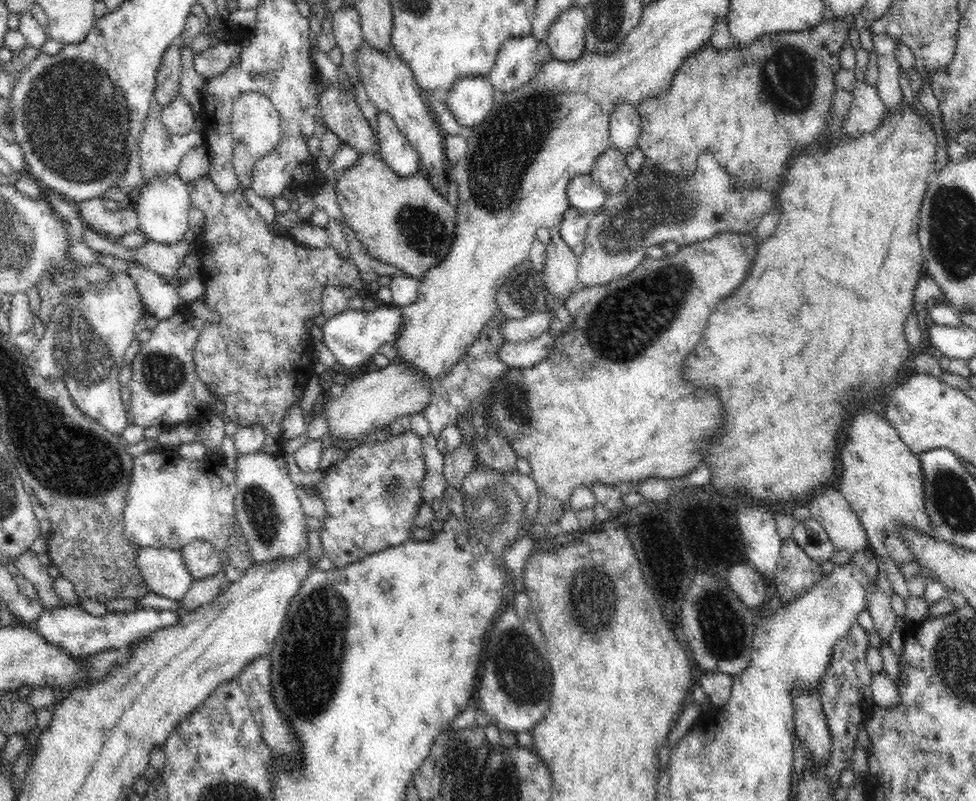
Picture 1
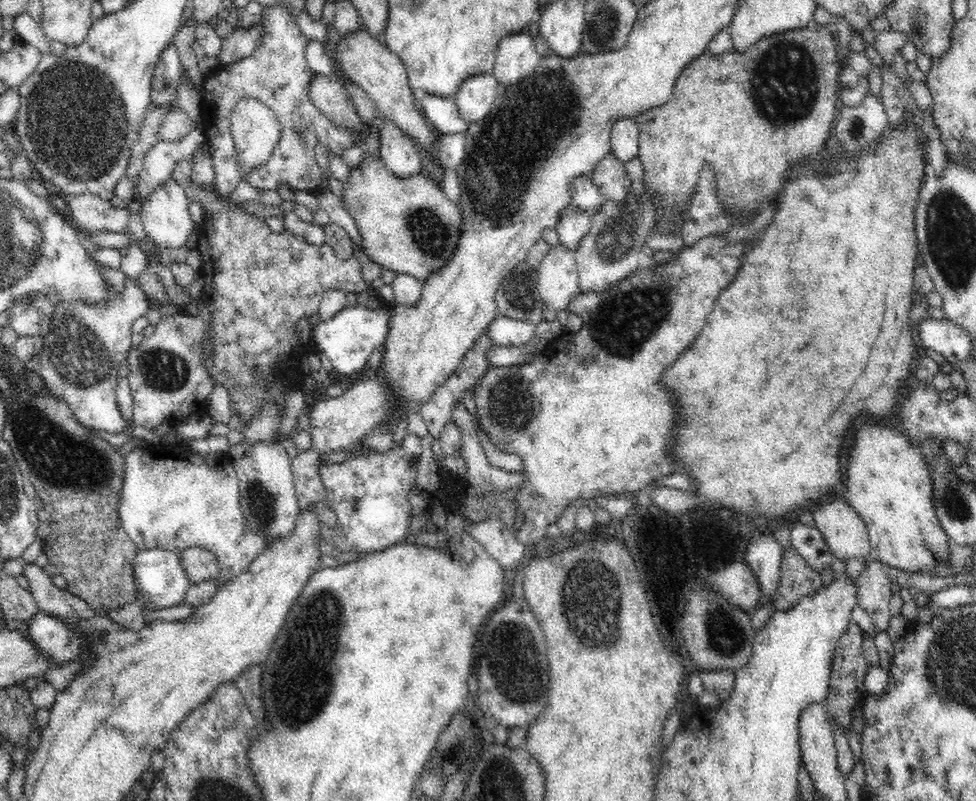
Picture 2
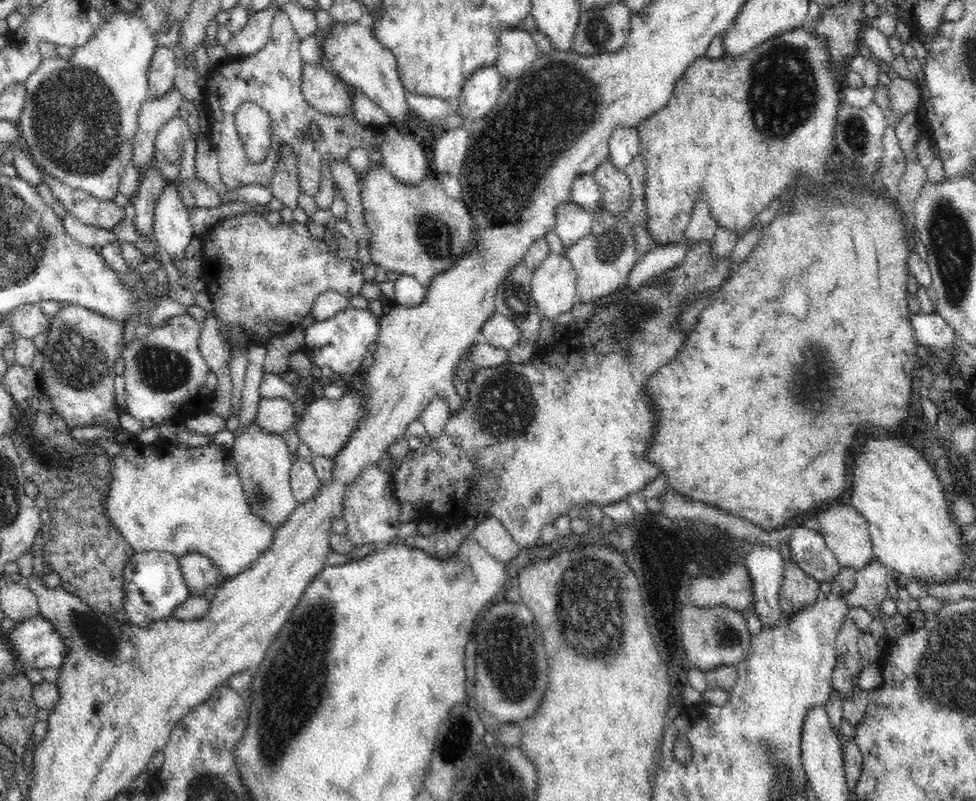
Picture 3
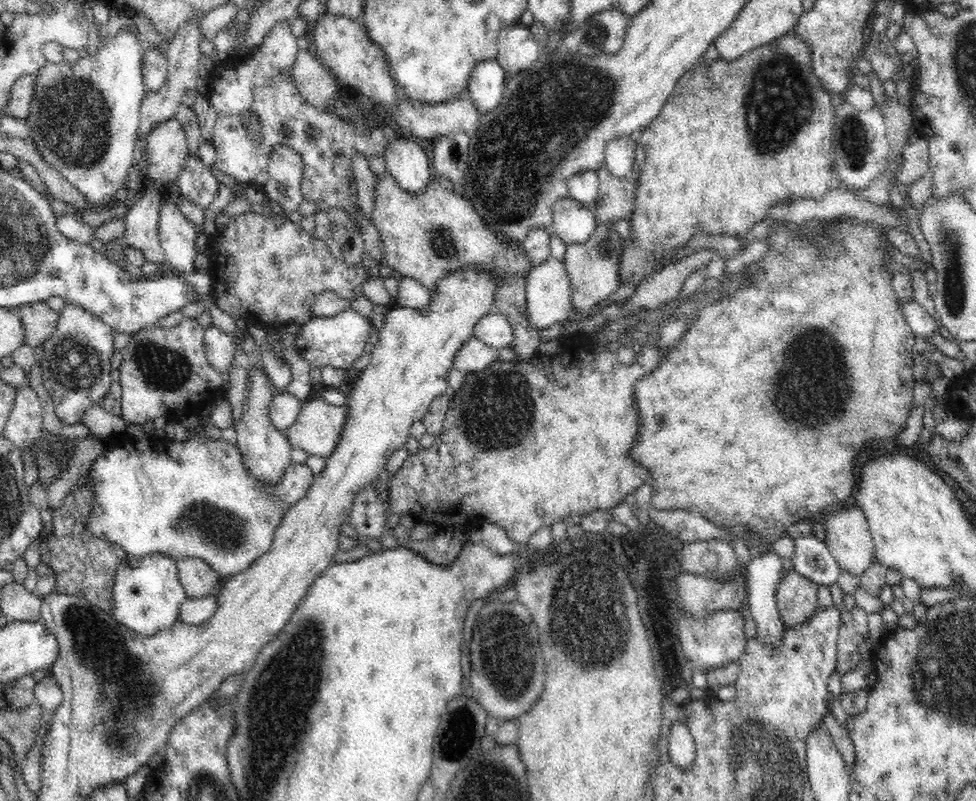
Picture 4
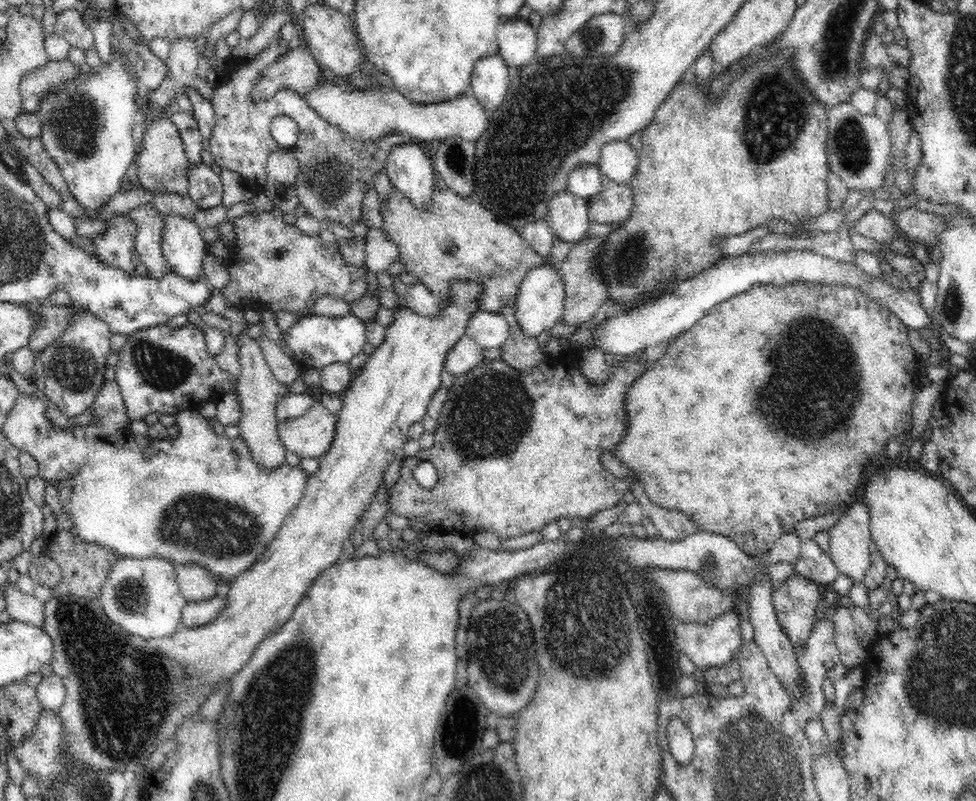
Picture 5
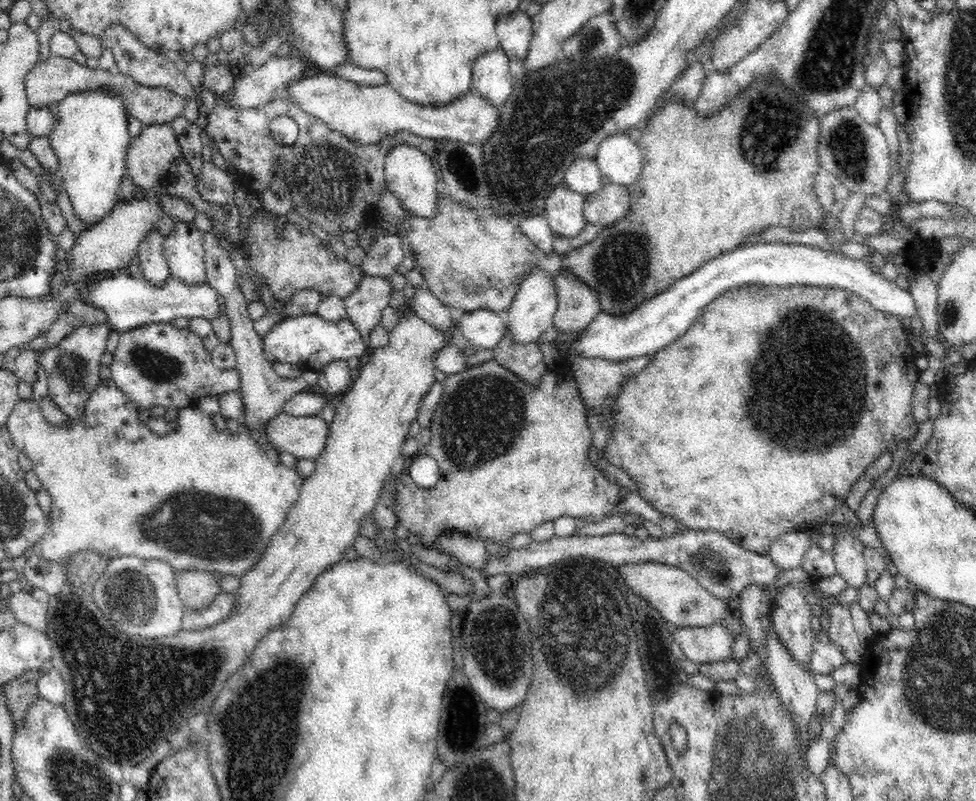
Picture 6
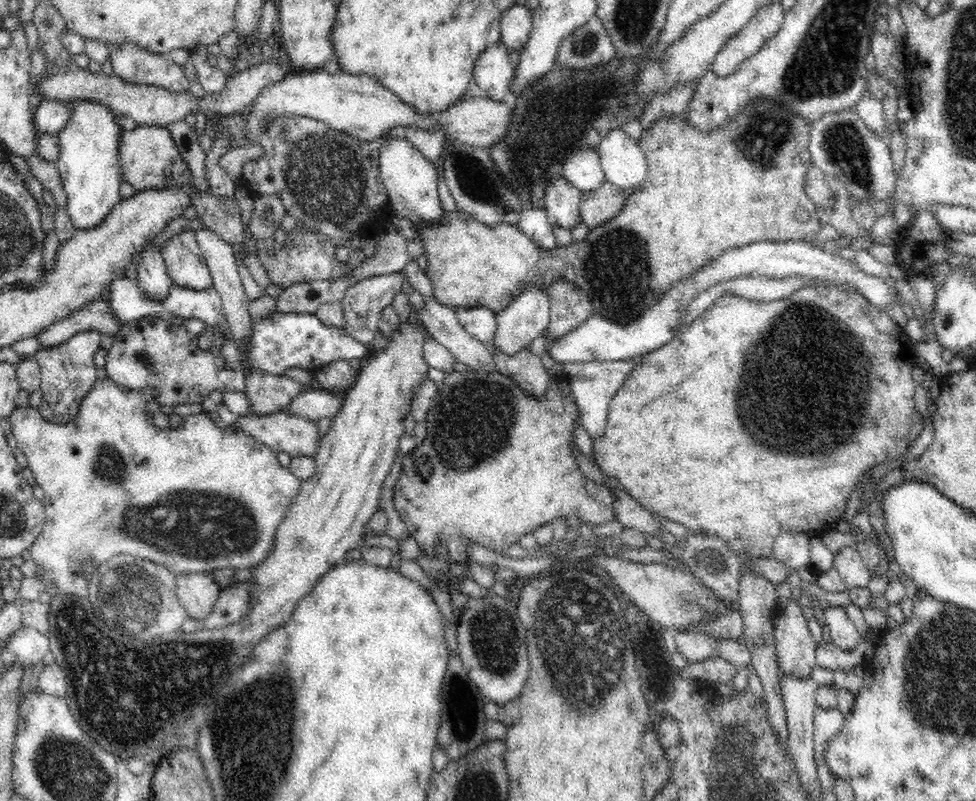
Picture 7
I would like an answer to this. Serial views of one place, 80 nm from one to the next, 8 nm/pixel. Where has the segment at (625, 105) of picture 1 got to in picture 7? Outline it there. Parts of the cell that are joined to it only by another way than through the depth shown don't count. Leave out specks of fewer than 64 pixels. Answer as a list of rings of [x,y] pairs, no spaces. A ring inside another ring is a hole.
[[[612,129],[596,147],[605,180],[630,191],[641,186],[647,176],[644,153],[637,141],[620,129]]]

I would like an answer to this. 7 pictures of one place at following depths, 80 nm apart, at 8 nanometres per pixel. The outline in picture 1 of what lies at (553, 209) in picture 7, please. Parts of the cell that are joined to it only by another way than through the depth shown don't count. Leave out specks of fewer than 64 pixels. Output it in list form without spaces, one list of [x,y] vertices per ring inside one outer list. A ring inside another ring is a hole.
[[[570,207],[564,211],[558,225],[561,239],[579,257],[583,253],[584,239],[588,230],[591,214],[580,209]]]

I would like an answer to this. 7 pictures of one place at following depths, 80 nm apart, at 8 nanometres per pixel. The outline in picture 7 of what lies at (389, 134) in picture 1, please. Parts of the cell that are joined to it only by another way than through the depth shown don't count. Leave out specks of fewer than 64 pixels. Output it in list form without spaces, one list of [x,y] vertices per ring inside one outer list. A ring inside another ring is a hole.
[[[394,137],[385,140],[379,161],[392,212],[409,220],[413,228],[422,222],[436,224],[444,214],[442,202],[438,197],[437,164],[432,164],[409,140]]]

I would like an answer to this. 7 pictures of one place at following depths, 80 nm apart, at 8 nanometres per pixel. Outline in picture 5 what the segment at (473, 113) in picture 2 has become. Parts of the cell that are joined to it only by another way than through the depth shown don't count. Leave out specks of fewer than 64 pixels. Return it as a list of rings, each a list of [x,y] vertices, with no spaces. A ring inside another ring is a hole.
[[[498,52],[477,60],[471,77],[469,93],[482,103],[483,110],[496,111],[504,102],[513,80],[502,55]]]

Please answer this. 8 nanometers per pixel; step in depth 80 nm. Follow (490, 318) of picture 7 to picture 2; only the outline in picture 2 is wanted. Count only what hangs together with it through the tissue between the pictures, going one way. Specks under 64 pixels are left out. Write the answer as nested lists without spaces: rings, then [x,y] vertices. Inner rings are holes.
[[[498,313],[488,326],[488,337],[494,345],[520,347],[535,336],[536,326],[532,321],[513,320]]]

